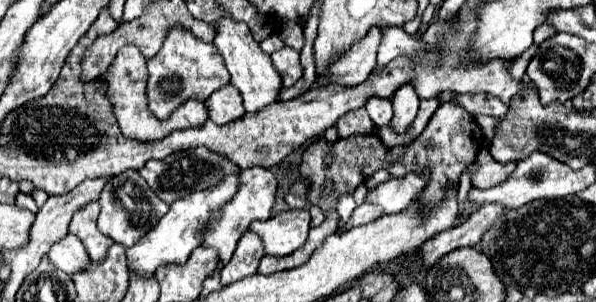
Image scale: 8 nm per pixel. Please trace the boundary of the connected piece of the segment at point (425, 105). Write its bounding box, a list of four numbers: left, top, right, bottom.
[401,98,441,142]

